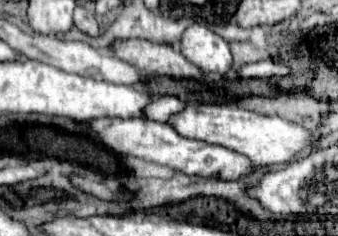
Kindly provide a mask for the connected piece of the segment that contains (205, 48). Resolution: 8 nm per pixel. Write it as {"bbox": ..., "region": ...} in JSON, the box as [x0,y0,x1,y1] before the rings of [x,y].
{"bbox":[182,23,232,75],"region":[[[194,23],[182,35],[182,55],[212,75],[226,75],[232,67],[230,45],[206,25]]]}

